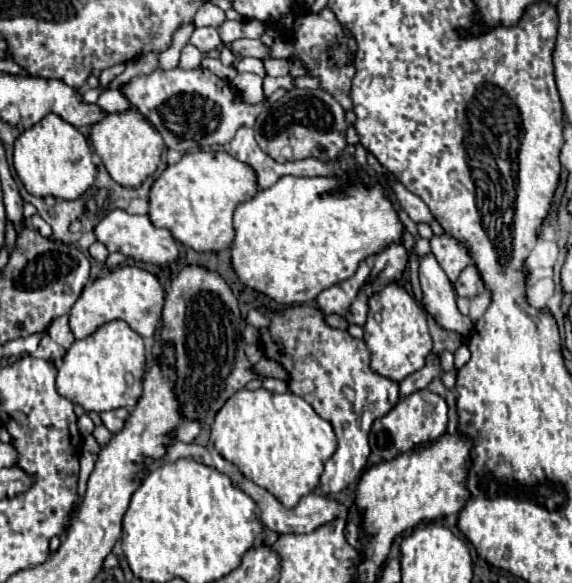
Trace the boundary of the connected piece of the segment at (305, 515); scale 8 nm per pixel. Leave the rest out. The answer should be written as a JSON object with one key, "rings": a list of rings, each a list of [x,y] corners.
{"rings":[[[226,465],[226,469],[228,469],[228,471],[222,471],[222,473],[228,475],[230,481],[232,481],[238,489],[242,489],[246,495],[250,495],[250,497],[254,499],[254,503],[256,503],[258,509],[260,509],[260,519],[262,519],[262,523],[264,523],[266,527],[270,527],[272,531],[280,533],[280,535],[282,535],[282,533],[310,533],[310,531],[314,531],[316,527],[320,527],[320,525],[324,525],[324,523],[332,521],[332,517],[346,515],[346,509],[344,509],[338,501],[332,501],[332,499],[328,499],[328,497],[318,497],[318,495],[314,495],[314,493],[302,497],[296,507],[284,509],[284,505],[280,505],[280,501],[278,501],[272,493],[268,493],[266,489],[262,489],[262,487],[258,487],[256,483],[248,481],[240,471],[234,469],[234,465]]]}

